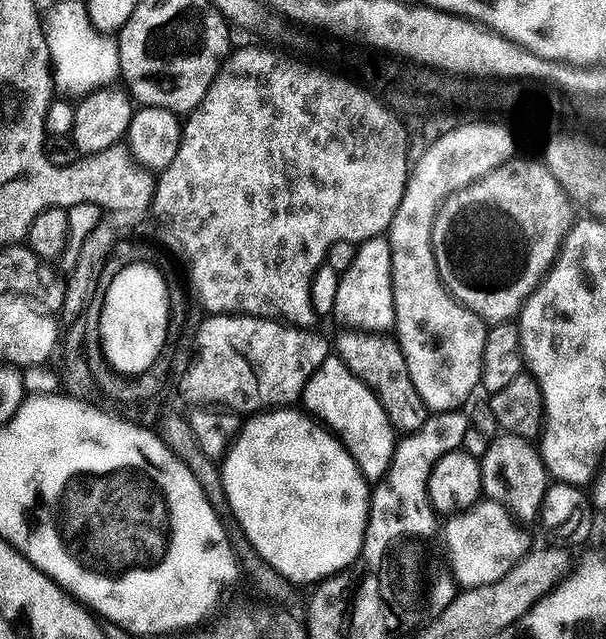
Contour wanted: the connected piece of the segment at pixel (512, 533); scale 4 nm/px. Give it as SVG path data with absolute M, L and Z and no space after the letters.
M482 499L468 509L466 513L459 513L444 522L443 537L445 533L445 549L449 552L447 564L453 574L454 581L462 590L481 588L484 585L495 584L496 581L508 575L516 565L531 552L529 537L524 533L509 510L504 509L499 503Z

